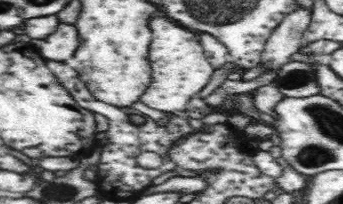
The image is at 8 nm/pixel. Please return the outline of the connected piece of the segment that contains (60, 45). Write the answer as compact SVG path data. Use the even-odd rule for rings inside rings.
M60 24L60 28L48 38L32 40L32 46L36 52L40 52L40 58L44 60L66 62L78 50L78 34L74 28Z

